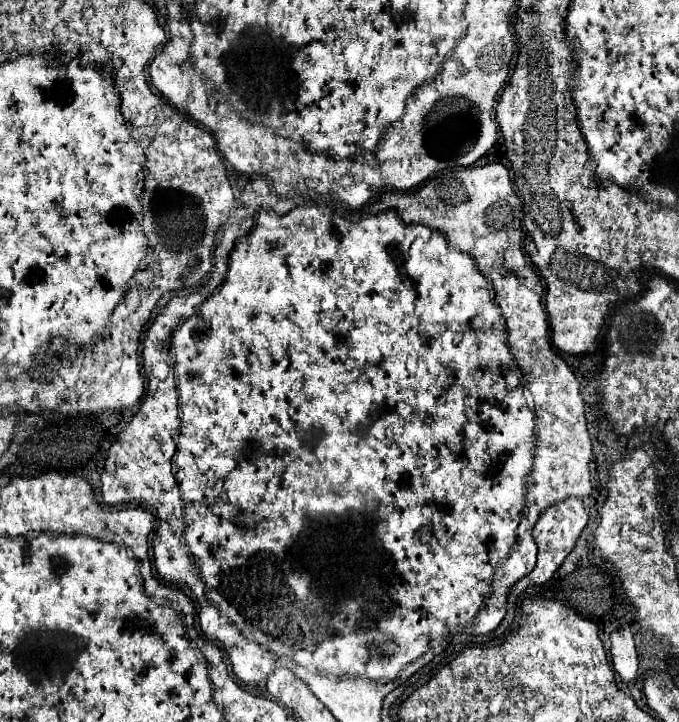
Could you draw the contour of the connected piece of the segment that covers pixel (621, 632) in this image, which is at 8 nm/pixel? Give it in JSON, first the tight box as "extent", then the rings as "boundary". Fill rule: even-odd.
{"extent":[610,626,638,684],"boundary":[[[622,626],[610,634],[610,654],[612,654],[612,664],[614,670],[622,676],[626,684],[636,680],[638,674],[638,654],[634,648],[634,638],[630,632],[630,626]]]}

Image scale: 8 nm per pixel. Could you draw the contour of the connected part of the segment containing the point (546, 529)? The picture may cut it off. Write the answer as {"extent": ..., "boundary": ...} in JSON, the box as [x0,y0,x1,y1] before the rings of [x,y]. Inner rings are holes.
{"extent":[532,498,588,574],"boundary":[[[564,498],[540,514],[532,528],[534,540],[552,540],[552,574],[572,552],[580,532],[588,522],[588,514],[580,498]]]}

